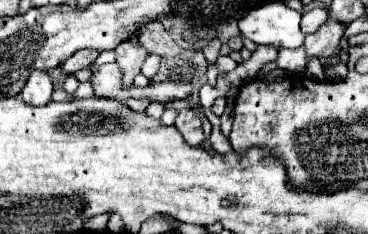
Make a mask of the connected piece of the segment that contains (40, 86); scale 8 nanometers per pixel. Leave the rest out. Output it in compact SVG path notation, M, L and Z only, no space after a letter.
M35 70L29 76L25 88L21 90L21 98L31 106L45 106L51 100L51 92L53 92L51 76Z

